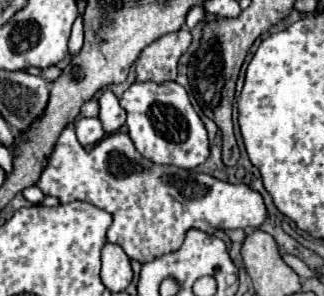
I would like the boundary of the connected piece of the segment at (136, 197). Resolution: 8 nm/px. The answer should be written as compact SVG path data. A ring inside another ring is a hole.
M74 123L69 124L61 132L61 136L49 156L49 164L41 172L35 186L45 196L55 196L61 202L81 200L81 202L89 202L89 204L109 212L113 216L113 222L109 226L107 240L113 244L119 244L129 258L133 258L141 264L151 262L167 252L177 250L183 244L187 230L191 230L191 228L203 230L207 234L213 234L219 228L221 230L233 230L233 228L247 230L247 228L259 228L267 218L267 208L265 208L263 196L257 190L249 188L247 184L229 184L229 182L221 182L213 176L201 174L197 170L181 170L177 166L153 164L135 150L131 138L123 132L113 132L105 140L95 144L91 150L87 150L75 138Z

